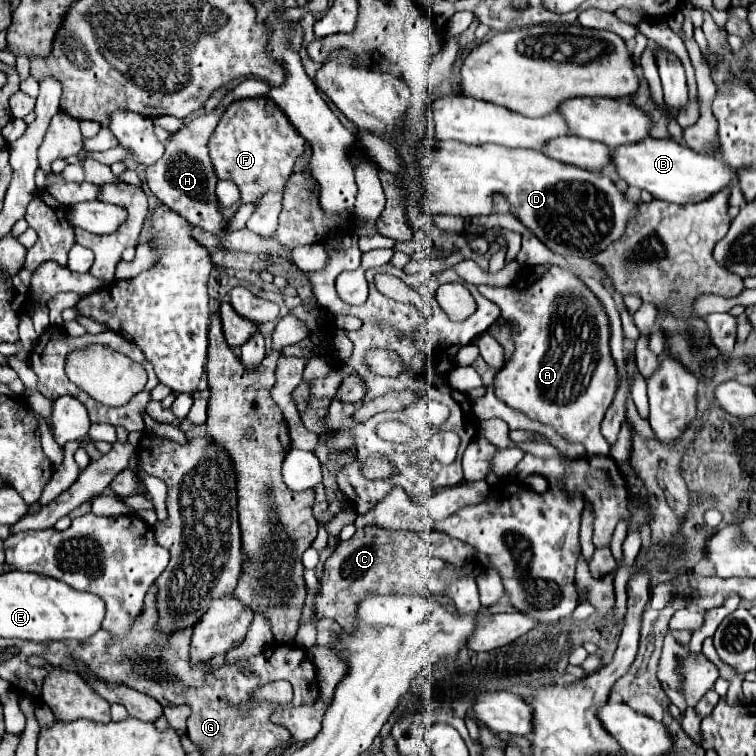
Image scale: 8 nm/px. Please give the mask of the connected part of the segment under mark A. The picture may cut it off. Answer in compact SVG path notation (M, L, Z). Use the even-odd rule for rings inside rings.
M555 264L527 266L518 273L511 286L505 288L491 285L479 285L477 288L481 296L501 308L501 318L515 340L513 358L495 376L495 396L509 408L523 412L529 420L551 426L565 442L583 444L589 456L607 456L609 444L601 436L599 426L615 398L621 378L609 348L609 316L597 296L573 272Z

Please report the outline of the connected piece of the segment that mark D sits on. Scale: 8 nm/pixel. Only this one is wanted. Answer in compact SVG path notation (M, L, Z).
M439 142L437 150L419 150L417 160L429 186L427 212L463 218L493 214L493 194L501 194L509 200L511 214L551 252L561 256L591 258L603 252L621 238L625 226L637 214L637 204L629 202L611 178L563 164L543 152L537 154L537 150Z

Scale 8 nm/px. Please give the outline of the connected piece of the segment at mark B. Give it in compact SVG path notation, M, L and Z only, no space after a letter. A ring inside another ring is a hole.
M645 138L643 142L637 142L633 146L619 146L613 150L613 164L617 168L617 174L629 186L637 186L641 190L647 190L653 198L675 204L703 202L705 198L711 198L717 192L735 186L739 182L737 172L729 168L725 162L693 152L691 148L671 138L667 140Z

